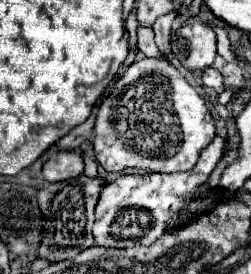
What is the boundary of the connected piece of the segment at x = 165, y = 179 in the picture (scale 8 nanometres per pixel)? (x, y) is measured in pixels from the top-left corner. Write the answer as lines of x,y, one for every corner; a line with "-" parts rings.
215,137
211,145
199,155
197,165
185,173
147,173
147,175
121,175
113,183
107,183
99,195
95,207
95,225
93,237
95,245
103,247
133,247
149,245
159,235
165,233
169,219
177,217
179,211
187,205
185,195
197,191
217,167
219,159
225,153
225,141

